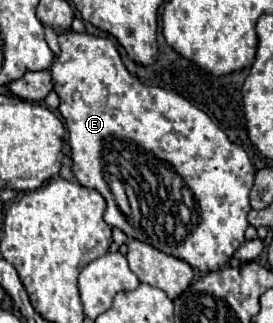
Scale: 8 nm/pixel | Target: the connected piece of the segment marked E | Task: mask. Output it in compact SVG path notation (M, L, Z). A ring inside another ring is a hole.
M57 28L55 34L57 34L57 40L59 40L61 54L59 54L59 58L53 62L51 74L53 74L53 82L55 82L55 92L57 92L59 98L61 98L59 112L61 112L61 116L65 118L67 130L69 130L69 144L71 144L71 158L73 158L73 166L71 166L71 168L73 168L73 174L75 174L75 178L77 178L77 182L79 182L81 186L97 190L97 192L107 200L105 222L107 222L109 226L113 226L113 228L123 230L129 238L147 242L147 244L151 244L153 248L157 248L157 250L161 250L161 252L165 252L165 254L169 254L169 256L175 256L175 258L187 262L191 268L197 268L197 270L201 270L201 272L211 272L211 270L217 270L219 266L227 264L227 262L233 258L233 254L237 252L237 248L245 242L245 236L243 236L243 234L245 234L245 228L249 226L249 222L247 222L247 214L249 214L249 210L251 210L251 206L249 206L249 192L251 192L251 186L253 186L255 168L253 168L253 164L251 164L247 152L245 152L241 146L229 142L227 134L225 134L203 110L199 110L197 106L193 106L193 104L187 102L185 98L177 96L175 92L169 92L169 90L159 88L159 86L149 86L149 84L141 82L137 76L133 76L133 74L125 68L125 64L123 64L119 52L117 52L117 48L115 48L115 44L113 44L107 36L93 36L93 34L89 34L89 32L75 32L73 28ZM111 178L119 178L121 182L131 184L133 190L135 190L135 194L139 196L141 218L145 218L145 220L141 220L139 226L131 224L131 222L127 220L127 216L119 210L119 206L115 204L115 198L113 198L111 188L109 188Z

